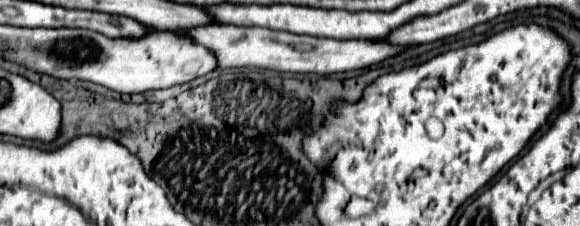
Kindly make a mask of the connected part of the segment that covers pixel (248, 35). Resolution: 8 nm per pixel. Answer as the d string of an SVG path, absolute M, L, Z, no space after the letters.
M206 25L184 31L196 43L212 49L218 57L220 67L258 67L290 73L318 73L332 75L344 71L358 71L376 63L382 63L388 57L400 55L406 51L404 45L392 45L388 41L338 41L312 35L294 35L284 31L272 31L264 27L236 27L236 25Z

